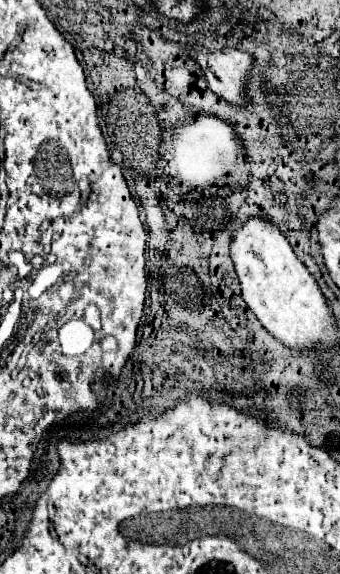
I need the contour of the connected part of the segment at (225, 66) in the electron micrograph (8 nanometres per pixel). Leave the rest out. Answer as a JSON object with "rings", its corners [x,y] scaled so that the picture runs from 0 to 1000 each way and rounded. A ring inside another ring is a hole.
{"rings":[[[562,84],[568,105],[597,118],[615,153],[679,178],[685,185],[721,181],[721,136],[738,122],[744,101],[691,84],[615,91],[609,84]]]}

